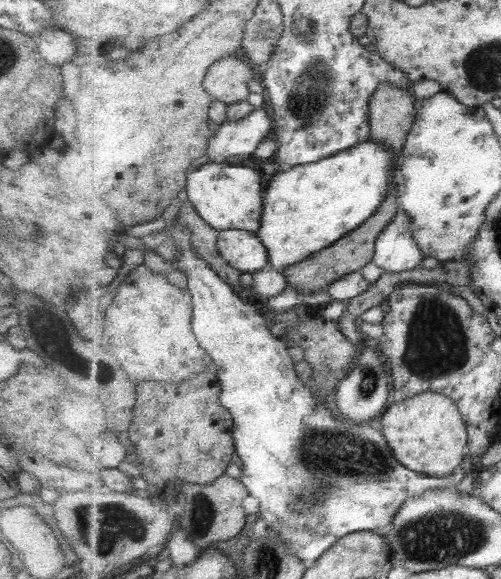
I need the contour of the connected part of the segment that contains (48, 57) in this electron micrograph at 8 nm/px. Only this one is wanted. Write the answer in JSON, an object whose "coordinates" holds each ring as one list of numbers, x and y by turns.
{"coordinates":[[59,27,44,29,34,39,39,55,50,66,60,67,76,53,76,39]]}

